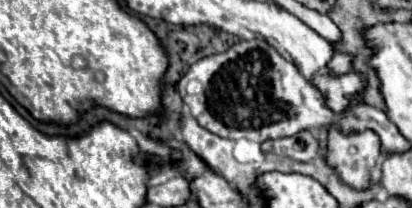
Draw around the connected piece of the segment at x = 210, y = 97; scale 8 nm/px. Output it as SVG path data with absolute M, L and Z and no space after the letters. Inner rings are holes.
M238 41L224 53L216 53L210 57L200 59L198 63L190 65L190 69L182 75L178 81L178 93L186 107L190 109L192 117L210 133L226 139L250 139L256 143L264 143L268 139L278 139L278 137L290 137L296 135L298 131L304 129L316 129L316 127L326 127L334 115L326 111L326 103L322 103L322 95L310 87L310 81L302 79L300 71L274 47L262 41Z

